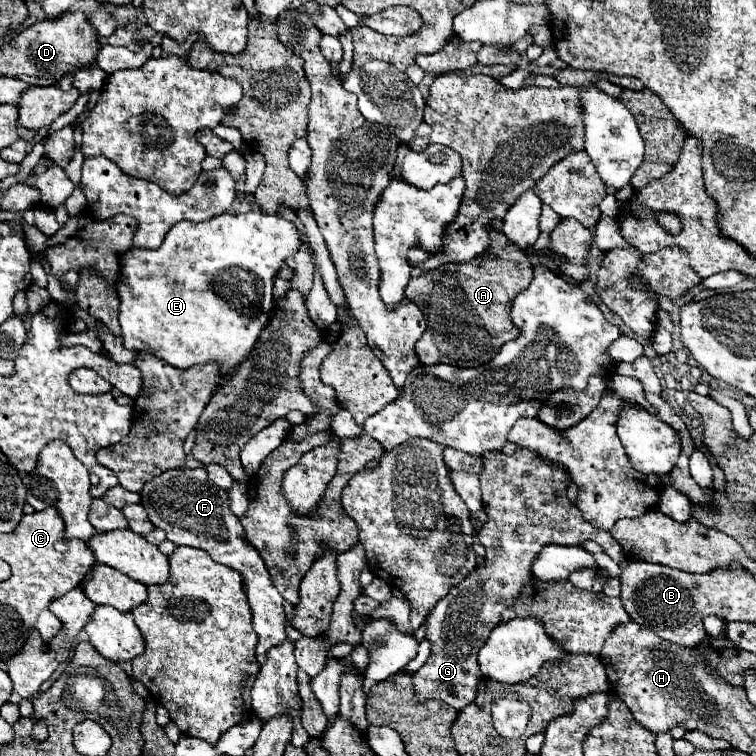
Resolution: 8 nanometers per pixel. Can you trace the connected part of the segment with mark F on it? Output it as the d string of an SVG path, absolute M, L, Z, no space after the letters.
M181 468L169 470L161 476L149 480L141 490L141 504L147 510L155 528L165 530L167 540L175 546L195 546L207 550L207 554L223 566L237 570L243 576L245 592L249 596L249 606L253 610L253 630L259 634L257 646L257 662L265 662L265 654L271 646L285 640L285 612L283 612L283 598L271 582L271 576L265 568L263 558L257 550L247 542L245 530L237 516L231 514L227 492L217 488L207 478L205 468Z

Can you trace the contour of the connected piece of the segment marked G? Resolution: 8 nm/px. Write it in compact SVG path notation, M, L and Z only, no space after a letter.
M521 448L510 456L501 451L485 452L479 480L487 522L477 532L477 540L487 548L485 566L475 568L431 610L427 618L427 638L433 644L431 656L413 676L419 702L439 698L455 710L473 702L481 678L477 650L489 636L489 630L501 622L501 614L521 598L523 586L531 580L529 566L543 546L595 540L617 564L625 560L623 550L611 532L593 528L581 512L569 504L565 496L569 476L535 458L531 450Z

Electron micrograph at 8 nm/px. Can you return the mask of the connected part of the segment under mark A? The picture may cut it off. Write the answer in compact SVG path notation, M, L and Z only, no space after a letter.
M493 230L493 246L489 248L489 252L475 258L475 262L471 264L467 262L461 266L441 266L437 270L411 278L405 288L405 296L421 308L427 322L425 334L419 338L415 346L419 360L425 366L445 362L453 366L471 366L471 368L473 366L479 368L481 364L493 360L493 356L501 350L503 344L519 336L519 328L513 324L509 312L511 312L513 298L521 290L525 290L529 282L531 282L531 262L527 254L517 246L509 246L507 238L497 230Z

